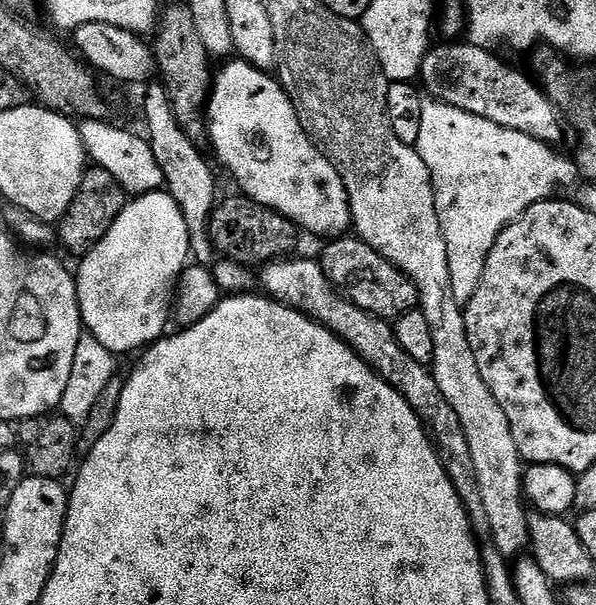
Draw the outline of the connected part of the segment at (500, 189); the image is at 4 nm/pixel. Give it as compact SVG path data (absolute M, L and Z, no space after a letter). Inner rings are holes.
M461 114L461 126L453 130L461 142L448 142L445 130L441 126L426 125L419 128L419 140L416 150L427 164L433 177L435 192L435 212L439 212L439 224L443 228L443 240L447 240L447 264L451 268L451 292L457 303L464 308L471 300L479 280L483 276L483 268L499 232L515 221L527 208L540 202L550 201L564 186L572 184L579 178L579 167L572 157L564 158L556 154L549 144L531 144L526 134L514 130L505 130L499 124L491 124L487 120L477 118L473 114Z

